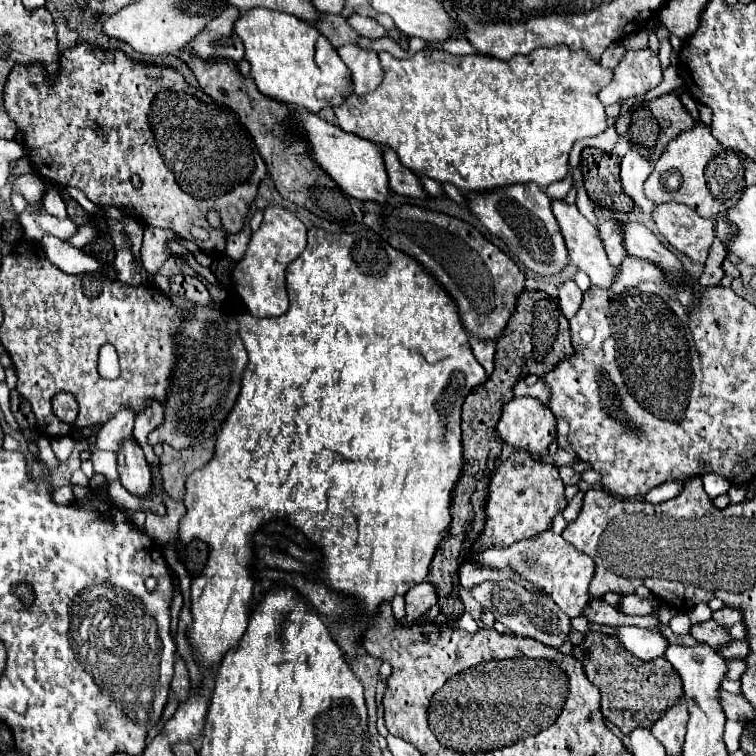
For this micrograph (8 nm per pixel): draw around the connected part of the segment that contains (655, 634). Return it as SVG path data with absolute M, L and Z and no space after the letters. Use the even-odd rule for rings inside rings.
M619 627L617 639L627 647L635 657L651 661L663 657L665 649L669 647L667 639L659 631L641 629L641 627Z

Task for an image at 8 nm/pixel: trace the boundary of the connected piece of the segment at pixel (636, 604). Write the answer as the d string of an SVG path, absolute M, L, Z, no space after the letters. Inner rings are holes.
M633 593L633 595L627 595L627 597L621 599L619 611L625 613L625 615L651 615L651 613L657 611L659 605L661 603L659 603L659 599L655 595L651 595L647 599L641 599L641 597L637 597Z

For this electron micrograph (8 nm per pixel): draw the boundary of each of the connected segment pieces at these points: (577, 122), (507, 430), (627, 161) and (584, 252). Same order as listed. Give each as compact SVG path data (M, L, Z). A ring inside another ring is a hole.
M557 45L557 47L539 47L535 49L533 53L529 55L517 55L513 57L511 61L499 61L495 57L487 57L487 55L465 55L465 57L451 57L439 49L421 49L417 51L415 55L407 57L407 59L395 59L391 53L383 51L379 53L379 59L381 59L381 65L383 65L383 71L385 71L385 79L383 83L359 97L359 95L351 95L347 97L339 107L335 107L335 117L337 117L337 123L343 131L347 133L353 133L353 135L359 135L367 141L373 141L381 147L389 147L397 153L401 165L405 165L407 169L411 169L413 173L419 173L419 175L425 175L433 181L439 181L439 183L451 183L455 187L459 187L461 191L473 191L473 193L487 193L487 191L495 191L499 187L507 187L507 185L517 185L517 183L531 183L535 181L539 187L547 187L555 181L563 181L567 177L567 161L569 161L569 151L573 147L573 143L577 139L583 139L583 137L597 137L601 135L605 129L607 129L607 115L605 115L605 109L603 109L603 103L599 101L597 93L607 85L611 83L613 79L613 73L609 69L603 69L599 63L591 61L591 57L583 51L571 51L569 47L563 47L563 45Z
M515 397L503 407L497 433L517 451L547 453L555 441L555 415L533 397Z
M629 149L629 153L621 159L623 189L643 213L653 213L655 209L655 205L643 195L643 183L651 175L651 171L653 163L647 157L643 157L637 149Z
M553 201L553 215L557 217L557 221L561 223L561 233L565 237L565 243L567 243L567 249L569 249L569 257L571 257L571 263L577 265L581 271L585 271L591 279L591 285L595 287L601 287L601 289L611 289L611 283L617 275L617 267L611 265L611 261L607 259L607 253L605 253L605 247L603 247L603 241L601 241L601 235L599 235L599 229L589 223L577 209L577 205L567 205L563 201Z

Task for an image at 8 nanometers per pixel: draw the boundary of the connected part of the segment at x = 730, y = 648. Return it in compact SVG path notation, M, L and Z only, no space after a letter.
M735 641L735 643L729 643L727 647L721 647L719 653L725 657L725 659L745 659L749 655L749 643L747 641Z

